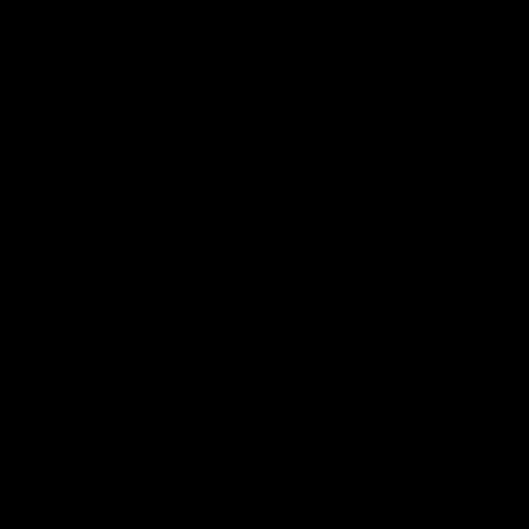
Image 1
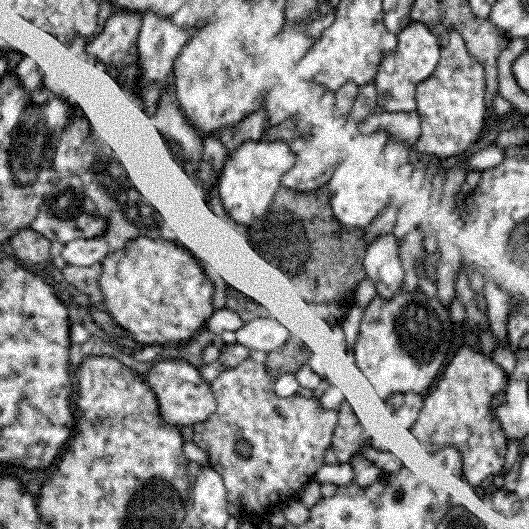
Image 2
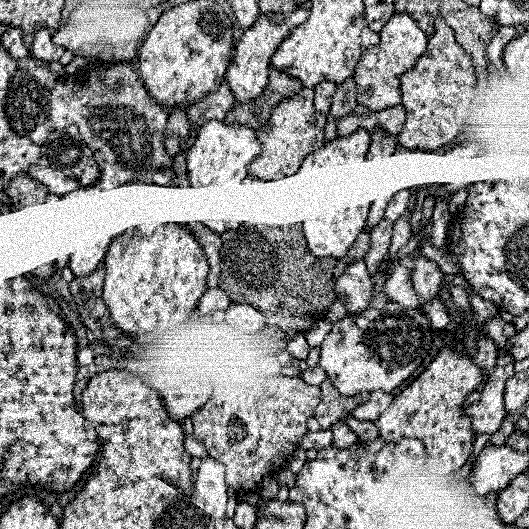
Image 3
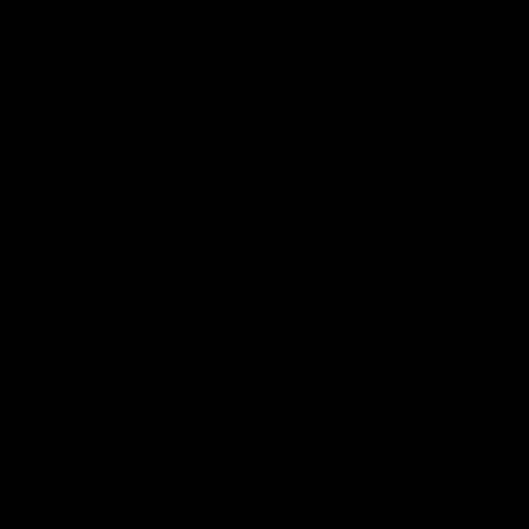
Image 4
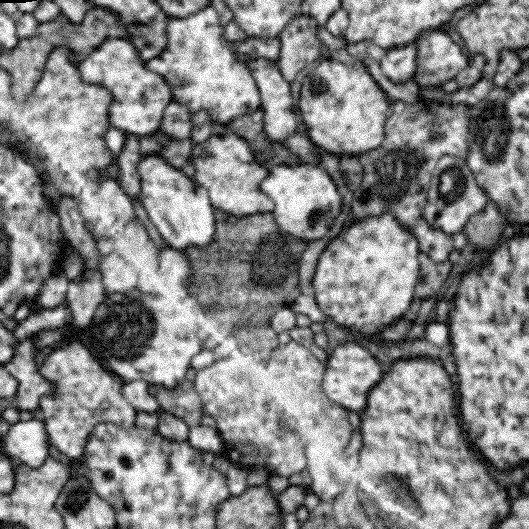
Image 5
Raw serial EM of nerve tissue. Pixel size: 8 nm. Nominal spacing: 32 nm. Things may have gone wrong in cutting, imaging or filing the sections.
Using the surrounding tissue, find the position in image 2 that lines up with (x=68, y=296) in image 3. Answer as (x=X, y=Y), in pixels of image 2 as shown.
(x=59, y=276)

